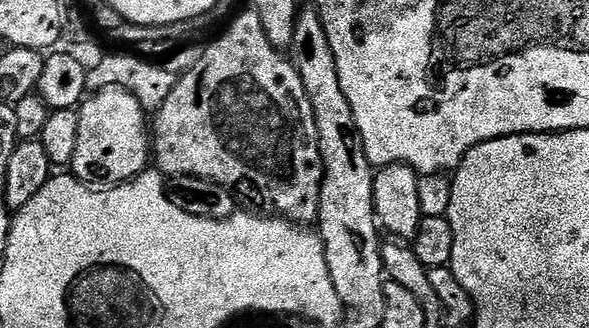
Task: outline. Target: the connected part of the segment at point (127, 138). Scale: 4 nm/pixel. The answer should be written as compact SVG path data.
M102 88L92 93L80 105L77 112L79 118L79 142L75 142L75 154L71 165L72 175L90 186L112 186L124 184L126 180L134 180L140 172L144 172L151 164L151 128L147 123L147 113L139 106L139 102L130 92L122 88Z

